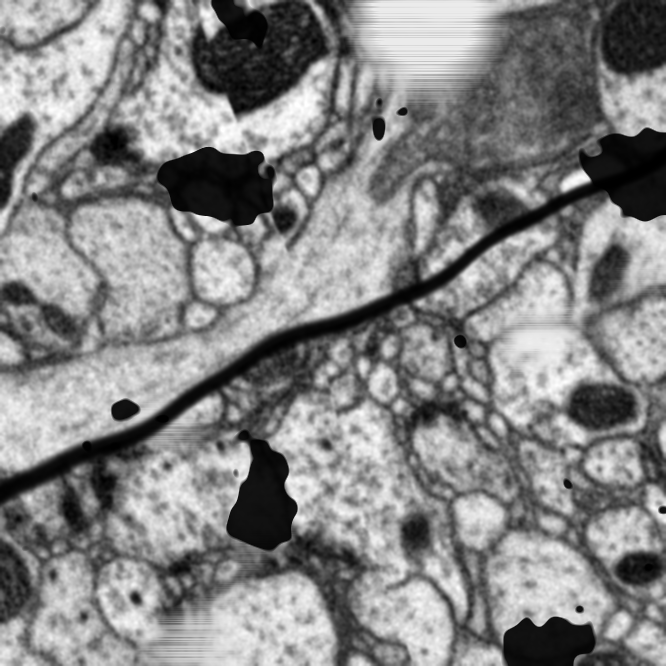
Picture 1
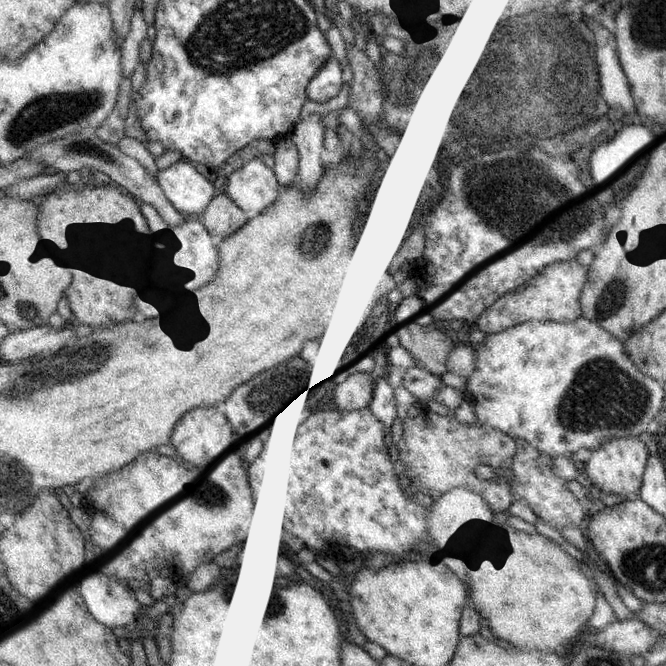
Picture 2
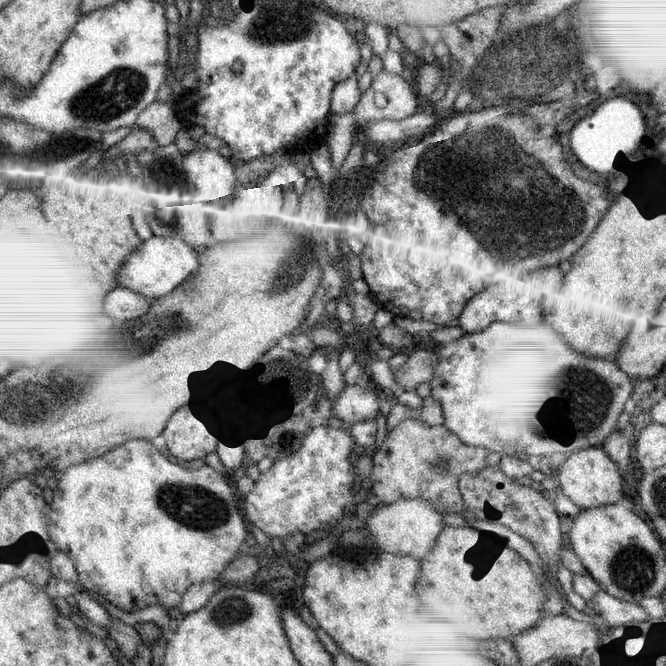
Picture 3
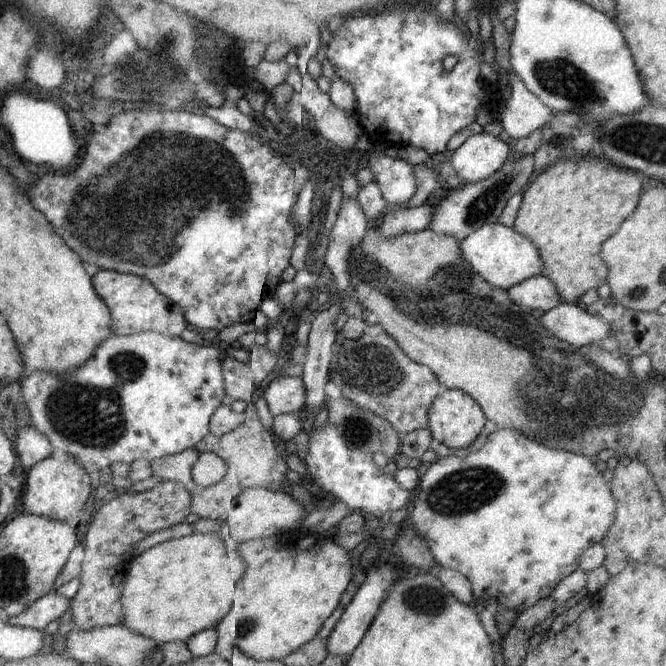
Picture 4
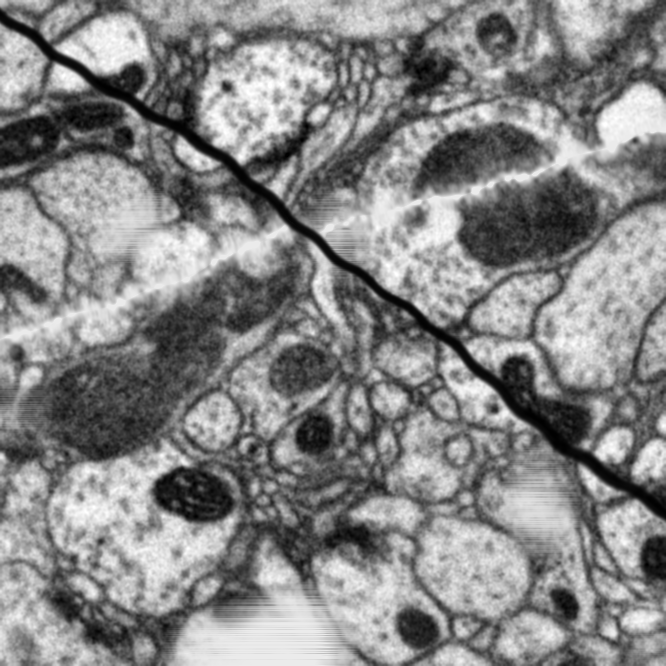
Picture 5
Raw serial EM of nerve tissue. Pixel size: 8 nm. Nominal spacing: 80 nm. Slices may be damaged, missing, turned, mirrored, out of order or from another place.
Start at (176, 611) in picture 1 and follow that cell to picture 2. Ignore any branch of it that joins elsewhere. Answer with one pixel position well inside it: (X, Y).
(108, 599)

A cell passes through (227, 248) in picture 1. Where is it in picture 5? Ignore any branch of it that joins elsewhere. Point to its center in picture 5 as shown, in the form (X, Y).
(170, 257)

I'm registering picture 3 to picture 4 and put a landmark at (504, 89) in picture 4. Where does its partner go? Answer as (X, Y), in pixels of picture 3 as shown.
(180, 97)

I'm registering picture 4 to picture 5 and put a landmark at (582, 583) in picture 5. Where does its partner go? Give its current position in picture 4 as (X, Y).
(83, 600)

